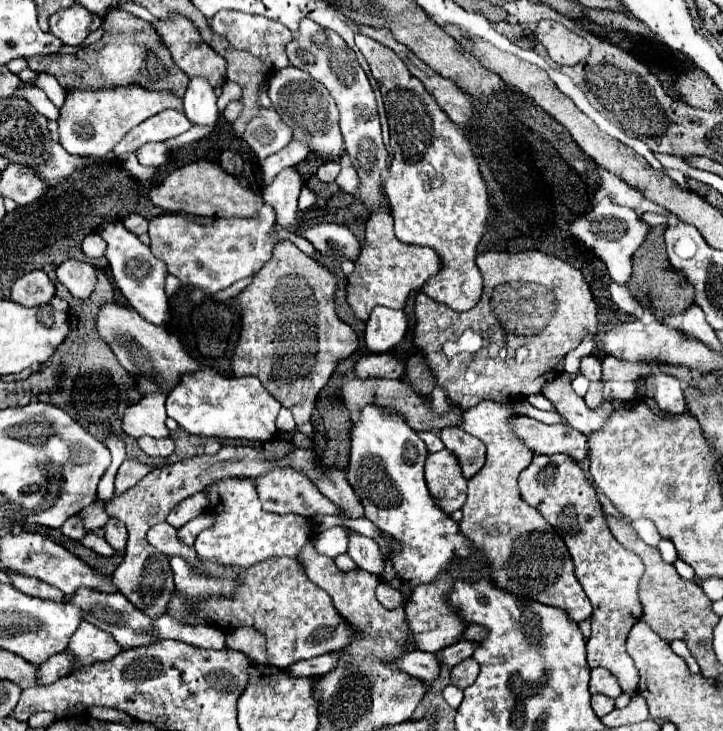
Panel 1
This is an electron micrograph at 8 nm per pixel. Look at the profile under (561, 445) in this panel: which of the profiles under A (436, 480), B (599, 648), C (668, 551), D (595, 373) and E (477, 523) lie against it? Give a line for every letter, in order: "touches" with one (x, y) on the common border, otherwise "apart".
A: apart
B: touches (561, 453)
C: apart
D: apart
E: touches (517, 436)

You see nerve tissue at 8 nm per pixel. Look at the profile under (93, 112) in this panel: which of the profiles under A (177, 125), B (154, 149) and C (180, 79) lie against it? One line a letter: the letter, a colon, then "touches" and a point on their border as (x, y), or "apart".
A: touches (146, 119)
B: apart
C: touches (128, 85)

